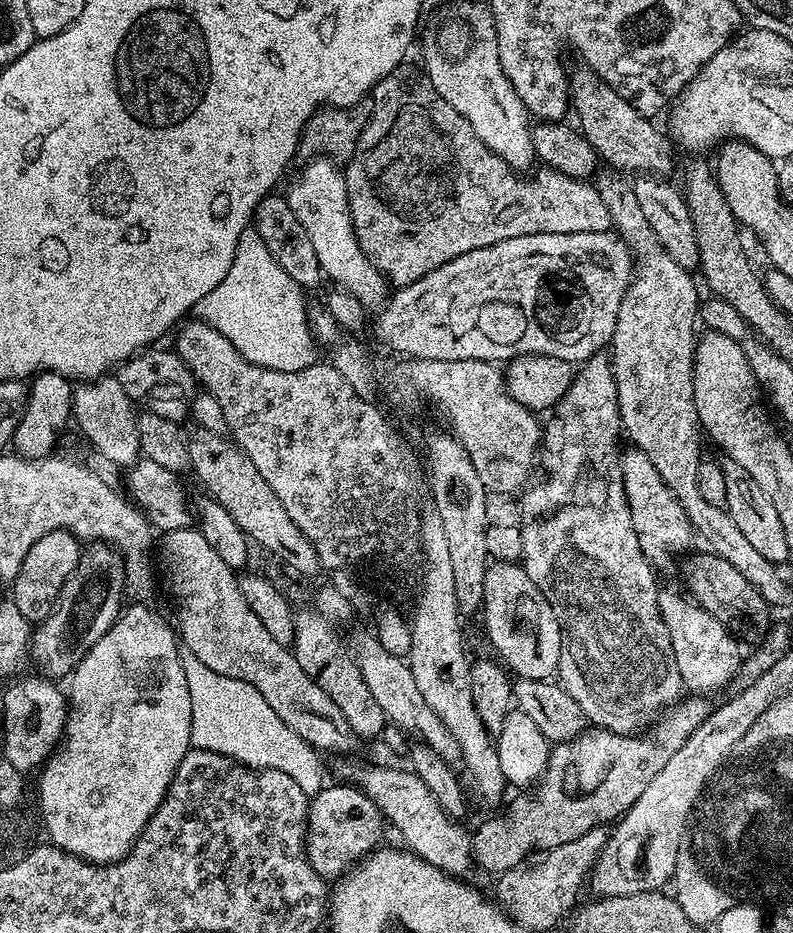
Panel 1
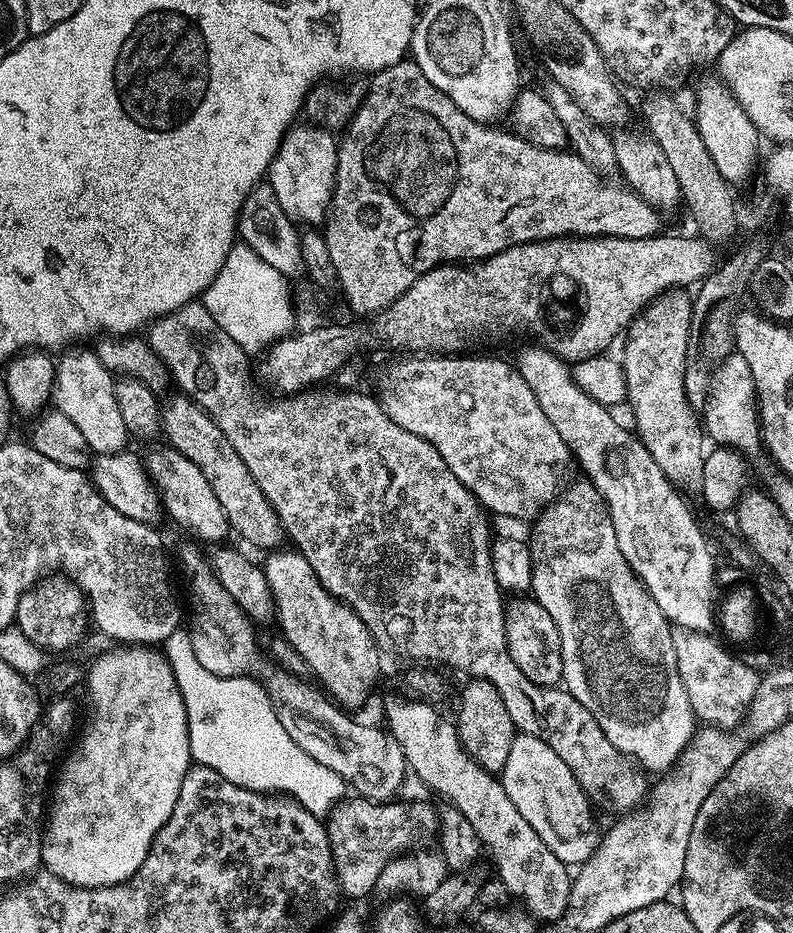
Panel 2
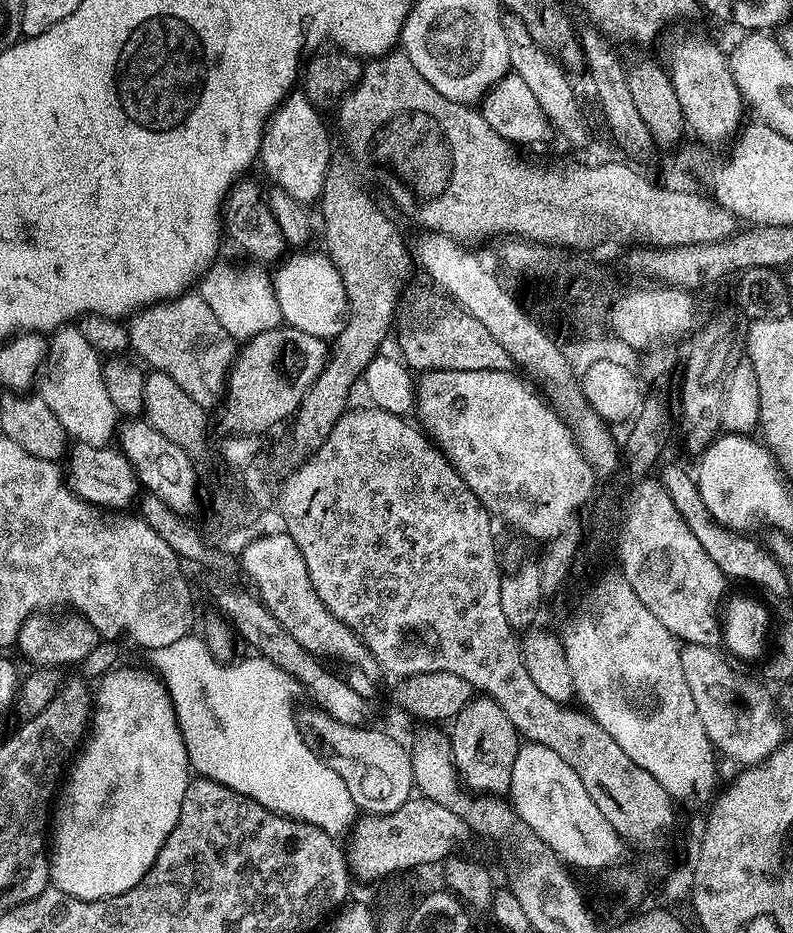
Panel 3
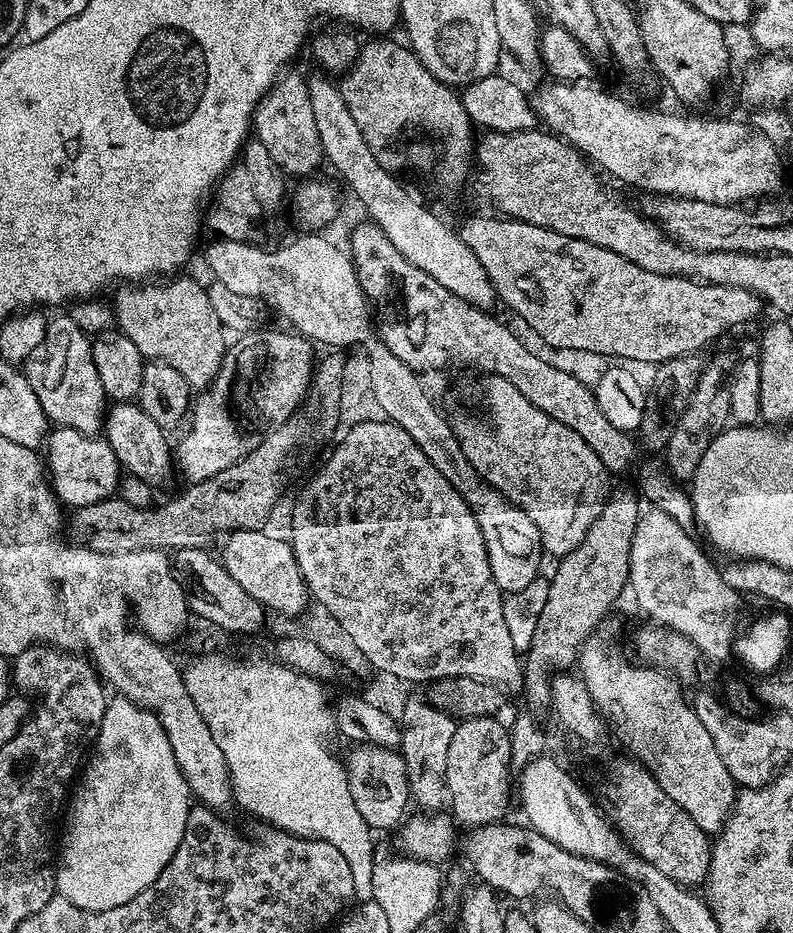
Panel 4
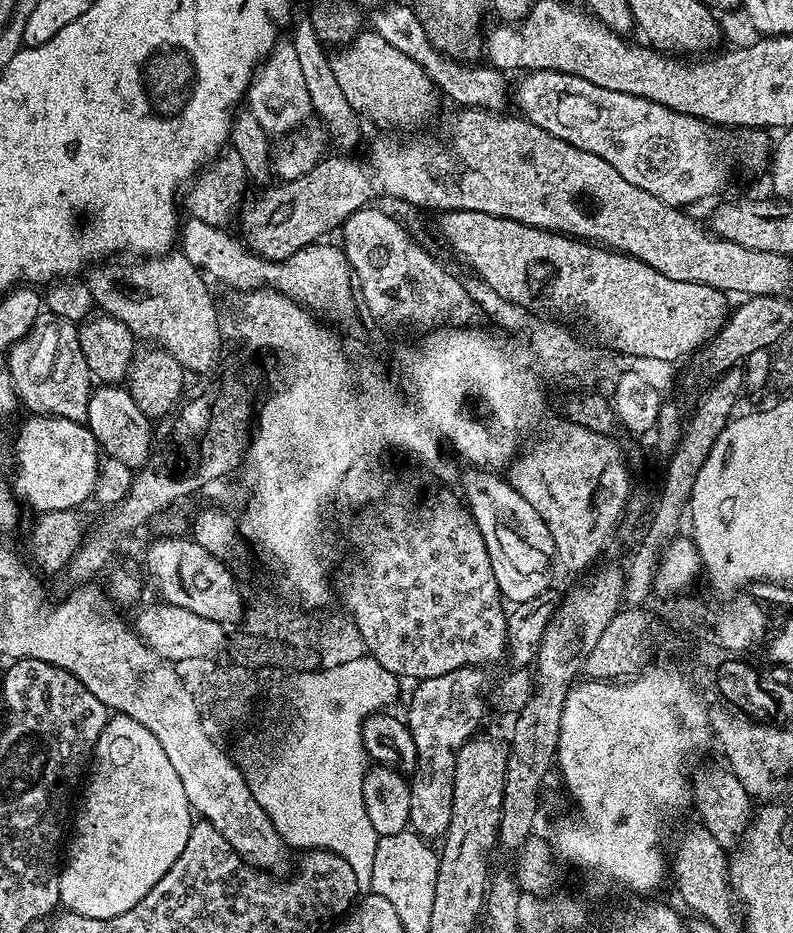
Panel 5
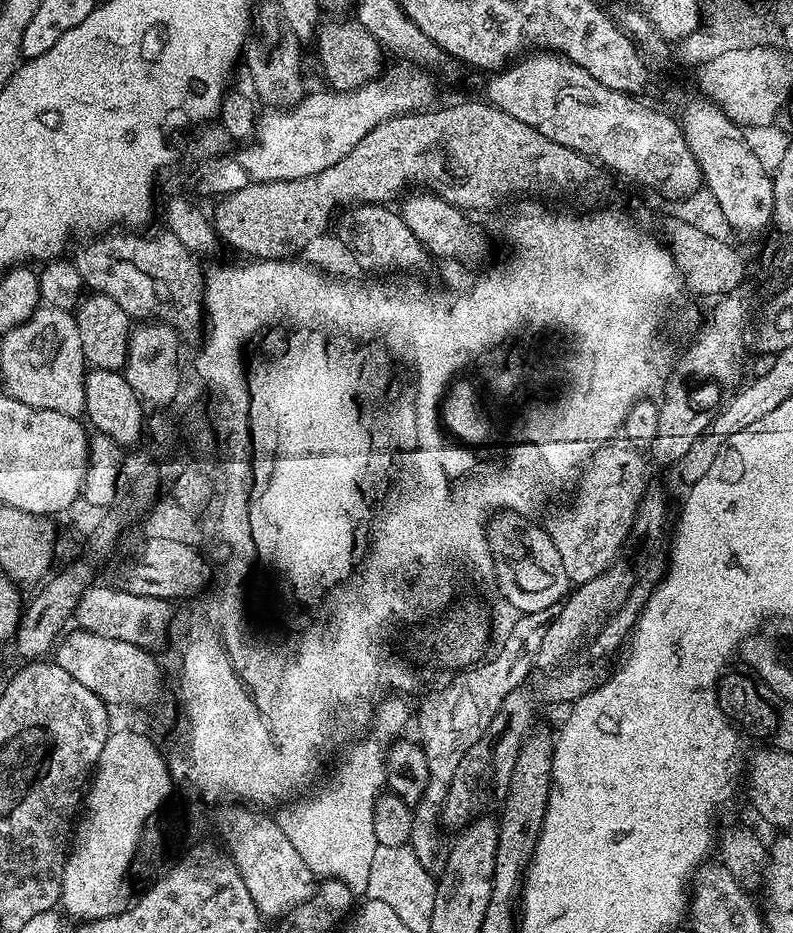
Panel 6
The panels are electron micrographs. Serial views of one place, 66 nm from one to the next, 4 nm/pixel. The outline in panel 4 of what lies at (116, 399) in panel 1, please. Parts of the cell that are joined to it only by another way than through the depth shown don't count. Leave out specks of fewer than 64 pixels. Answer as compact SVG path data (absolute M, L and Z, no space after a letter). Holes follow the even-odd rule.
M64 314L47 321L44 343L38 354L27 361L26 375L53 425L73 428L84 436L97 435L103 429L106 397L92 361L92 340L72 321L71 315Z

